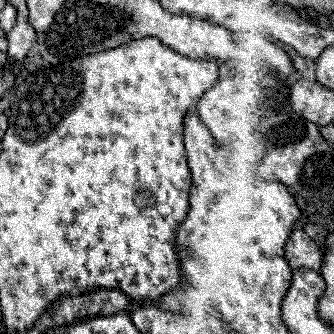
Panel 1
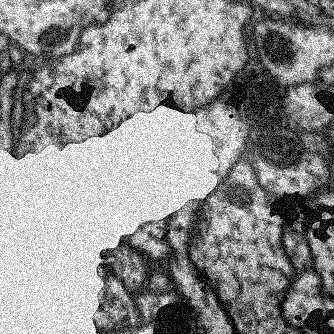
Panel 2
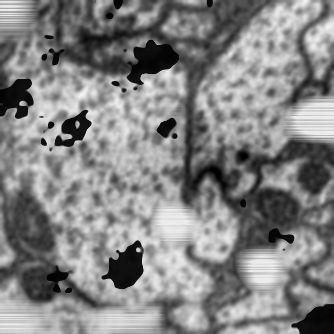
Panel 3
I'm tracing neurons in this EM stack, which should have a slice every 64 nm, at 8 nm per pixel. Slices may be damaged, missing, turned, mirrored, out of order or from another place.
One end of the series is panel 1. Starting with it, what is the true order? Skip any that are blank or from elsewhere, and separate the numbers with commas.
1, 3, 2

